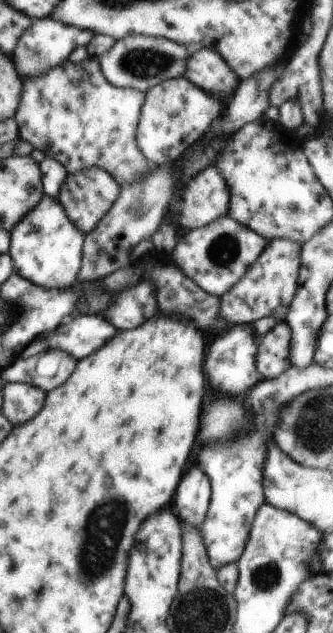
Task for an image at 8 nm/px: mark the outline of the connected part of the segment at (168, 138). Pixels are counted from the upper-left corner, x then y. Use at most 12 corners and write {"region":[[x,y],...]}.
{"region":[[186,77],[145,92],[138,147],[170,166],[222,104]]}

